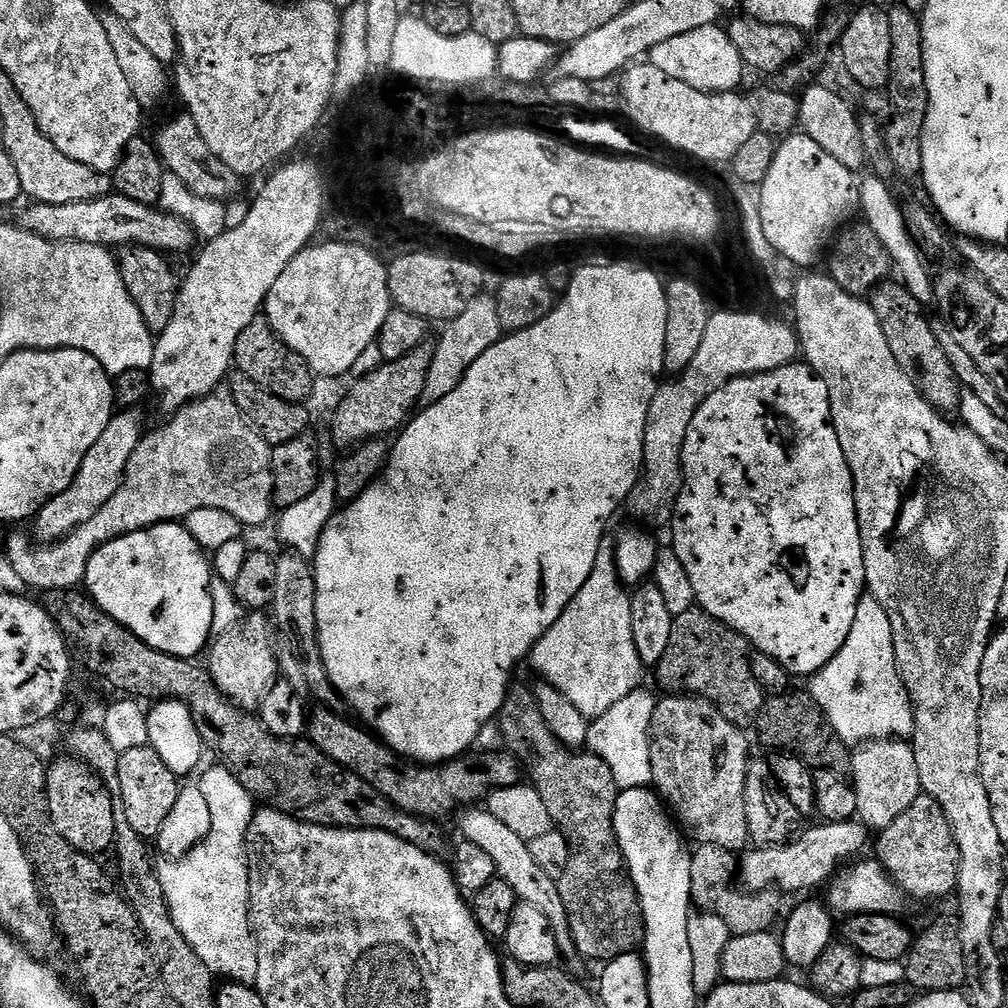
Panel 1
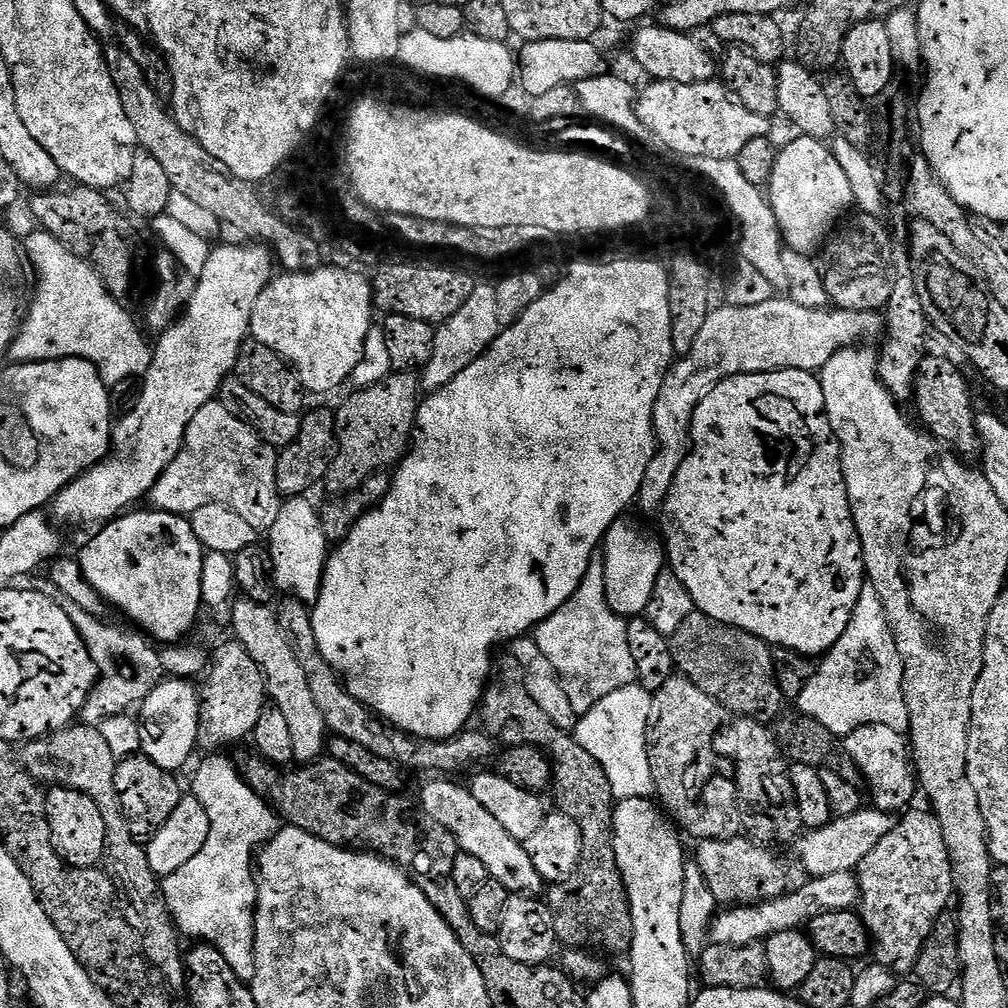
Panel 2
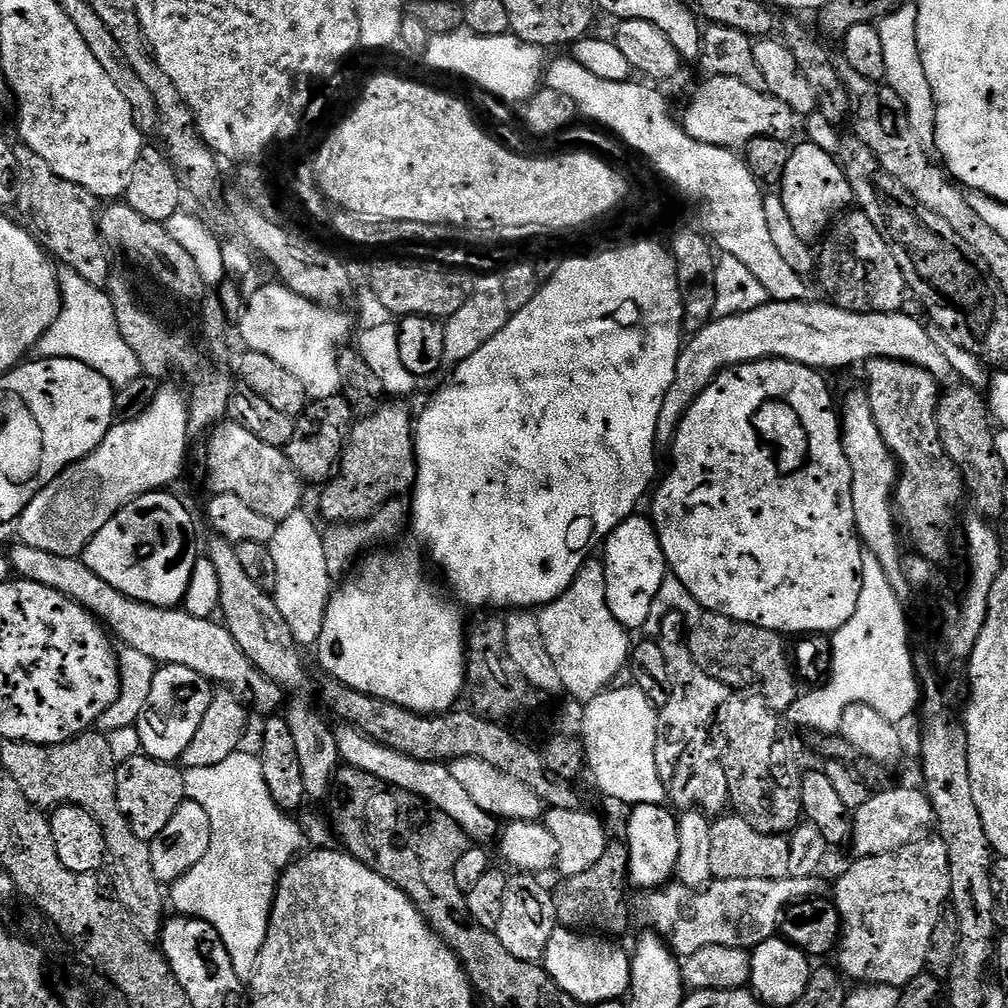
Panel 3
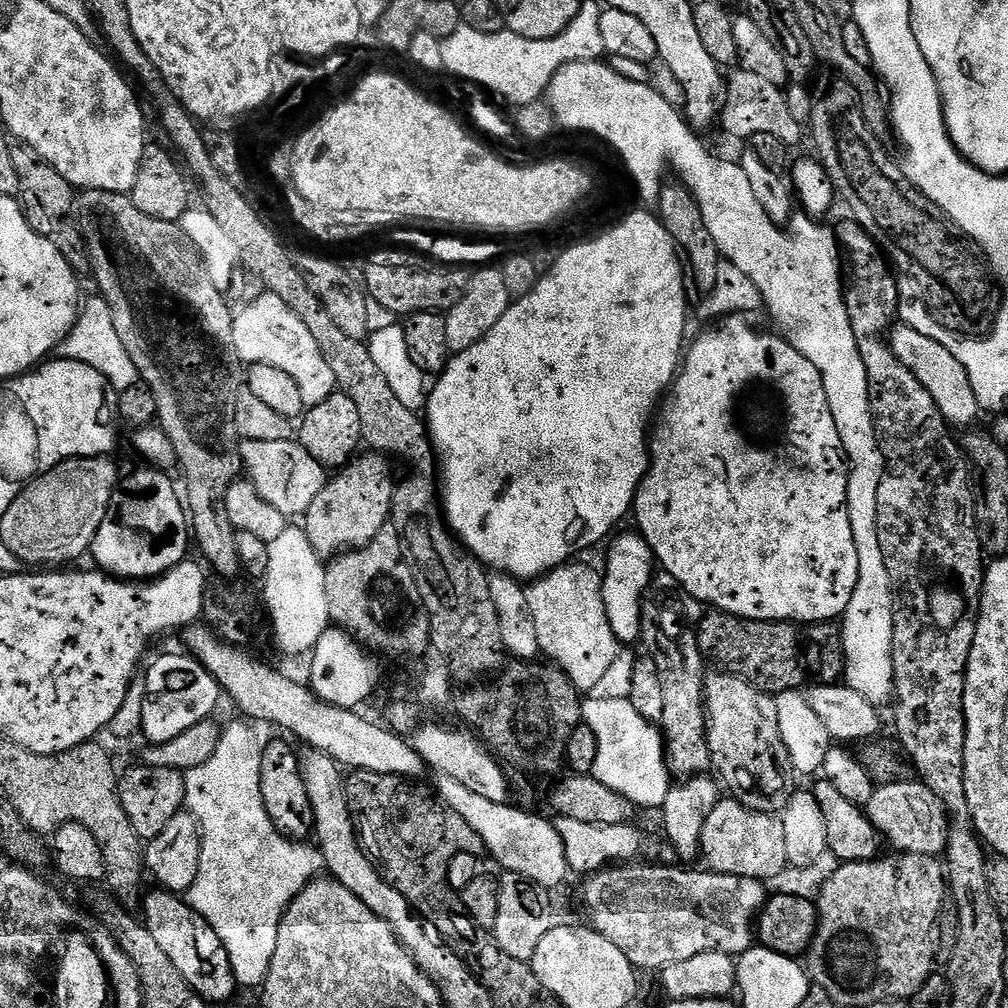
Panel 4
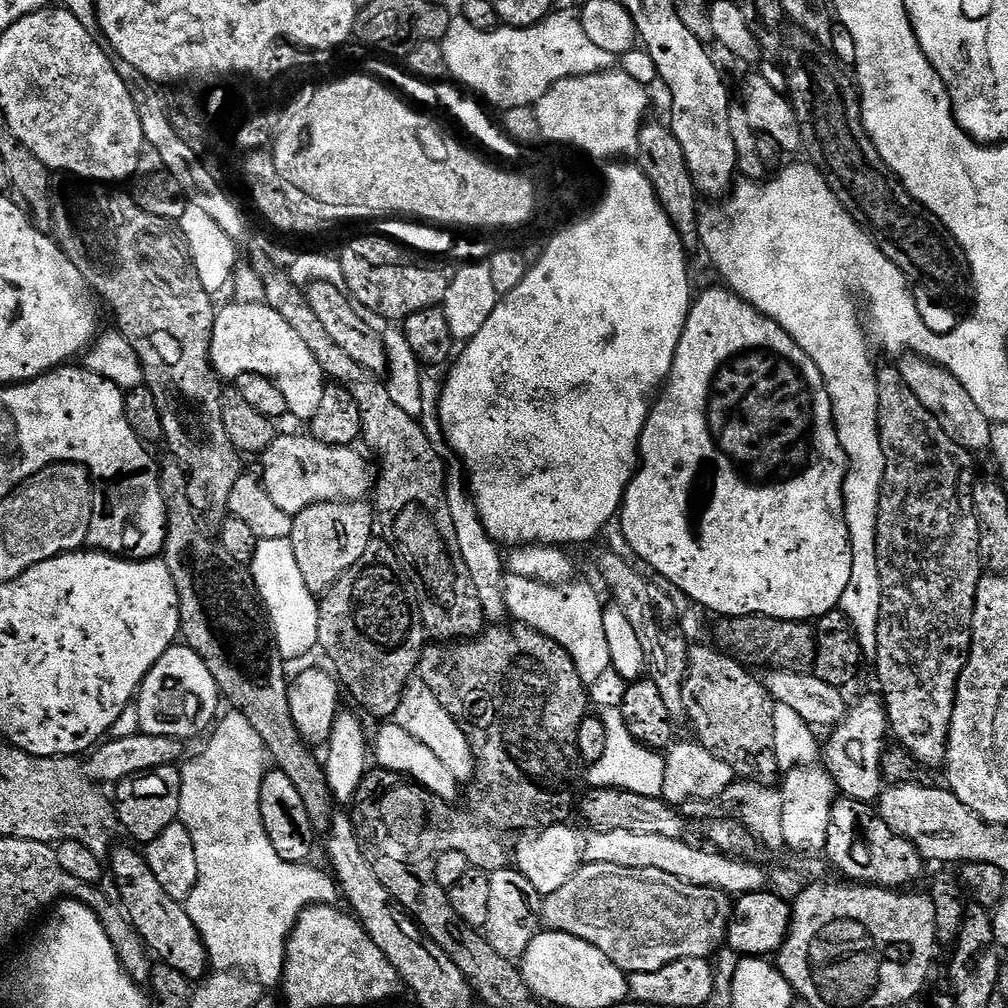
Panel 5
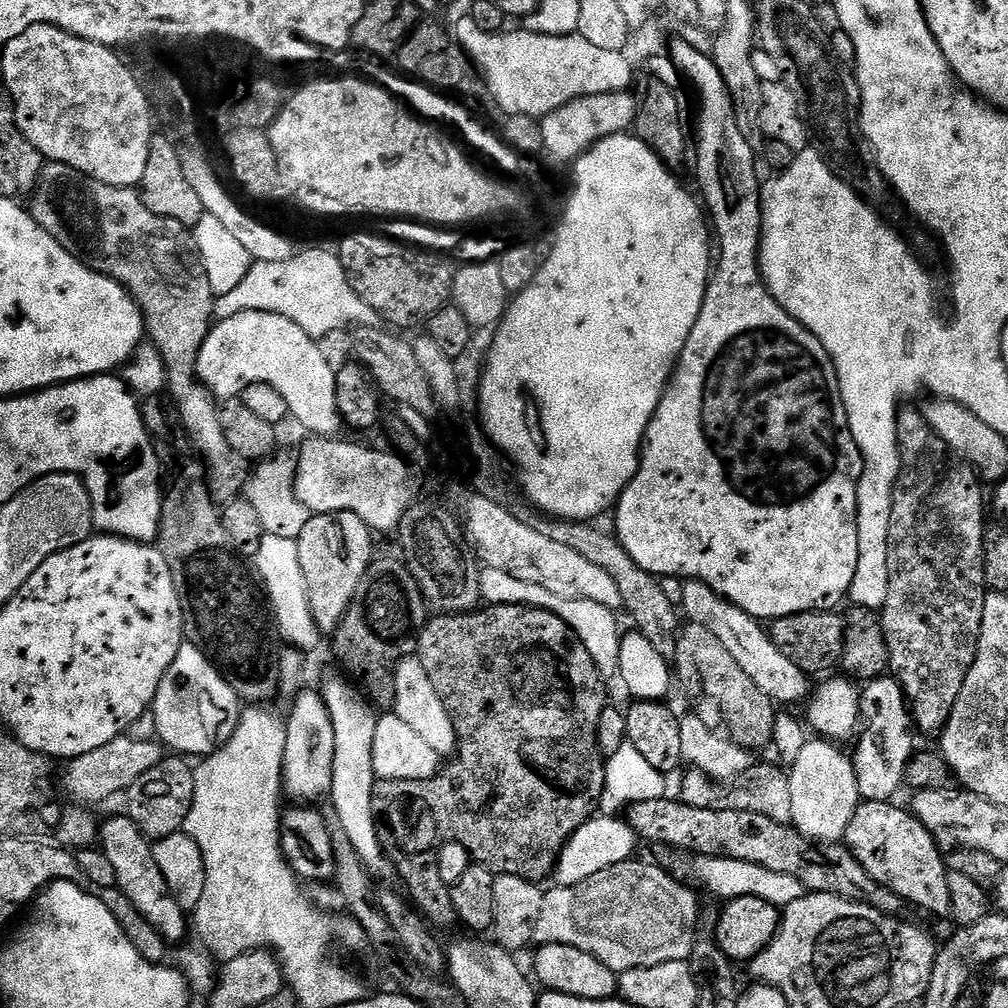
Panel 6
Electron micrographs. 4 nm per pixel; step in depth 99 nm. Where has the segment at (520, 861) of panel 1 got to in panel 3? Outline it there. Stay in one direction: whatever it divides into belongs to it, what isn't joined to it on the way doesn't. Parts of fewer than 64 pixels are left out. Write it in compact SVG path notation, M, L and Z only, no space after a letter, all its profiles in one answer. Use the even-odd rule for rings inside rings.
M341 723L335 729L340 759L347 767L357 768L366 774L374 774L374 778L382 778L390 786L398 786L418 798L422 798L433 808L437 808L442 814L446 814L460 827L461 832L468 835L469 841L475 842L480 846L488 846L497 839L498 821L496 817L491 816L457 780L454 779L451 767L447 763L441 762L422 762L416 760L413 756L402 754L398 750L388 748L385 744L379 744L377 740L361 732L358 728L351 728L346 723Z

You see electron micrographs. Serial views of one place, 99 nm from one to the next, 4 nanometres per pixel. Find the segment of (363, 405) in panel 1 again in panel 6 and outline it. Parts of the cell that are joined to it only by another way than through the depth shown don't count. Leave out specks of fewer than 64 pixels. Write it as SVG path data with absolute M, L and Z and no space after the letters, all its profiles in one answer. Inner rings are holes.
M322 512L309 515L306 527L295 540L298 546L298 562L306 578L306 590L310 598L310 614L321 633L335 633L342 622L366 570L374 559L372 553L372 529L349 512Z

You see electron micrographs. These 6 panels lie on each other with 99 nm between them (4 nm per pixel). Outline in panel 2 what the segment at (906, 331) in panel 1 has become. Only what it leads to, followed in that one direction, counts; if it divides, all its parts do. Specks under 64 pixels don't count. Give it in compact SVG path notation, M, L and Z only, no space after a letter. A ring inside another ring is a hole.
M929 355L928 360L915 369L915 391L920 396L920 416L924 419L923 427L941 445L949 444L953 453L964 458L981 451L982 441L976 429L978 408L972 405L972 392L968 389L968 380L960 373L961 365L954 361L947 361L944 356Z

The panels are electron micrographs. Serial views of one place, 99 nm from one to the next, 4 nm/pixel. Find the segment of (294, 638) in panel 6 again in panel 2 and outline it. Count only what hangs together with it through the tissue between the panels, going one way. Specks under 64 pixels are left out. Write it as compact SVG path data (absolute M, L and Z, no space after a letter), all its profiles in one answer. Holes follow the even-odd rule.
M308 498L285 499L280 506L278 522L267 529L266 536L266 547L274 558L277 589L309 606L315 605L330 555L330 542L322 528L317 505L312 505Z

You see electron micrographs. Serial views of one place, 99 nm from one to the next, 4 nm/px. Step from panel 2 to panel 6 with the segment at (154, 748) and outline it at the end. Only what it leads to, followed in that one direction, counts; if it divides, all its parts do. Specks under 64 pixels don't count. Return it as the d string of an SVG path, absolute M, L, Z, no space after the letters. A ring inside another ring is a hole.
M186 642L158 686L154 711L156 735L171 751L172 748L176 751L173 753L203 758L211 756L232 737L240 724L242 701L216 665L200 649Z

